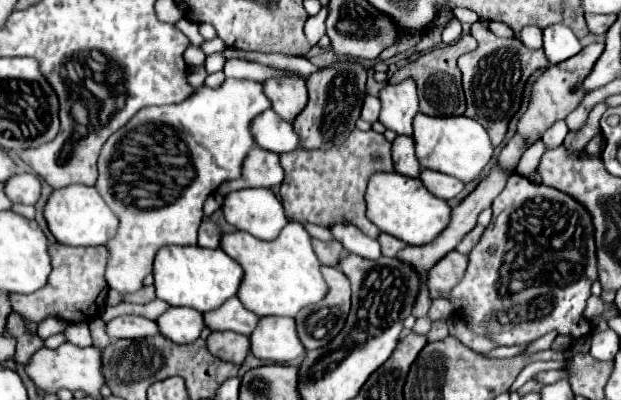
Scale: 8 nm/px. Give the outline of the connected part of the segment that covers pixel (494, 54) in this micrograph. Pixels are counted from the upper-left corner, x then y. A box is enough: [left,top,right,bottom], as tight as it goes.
[458,22,548,146]

